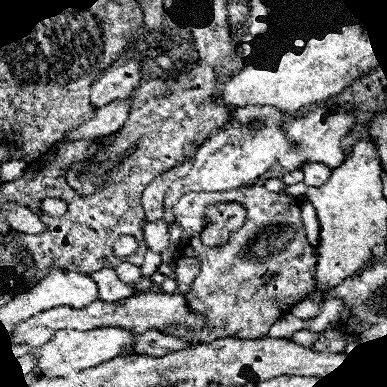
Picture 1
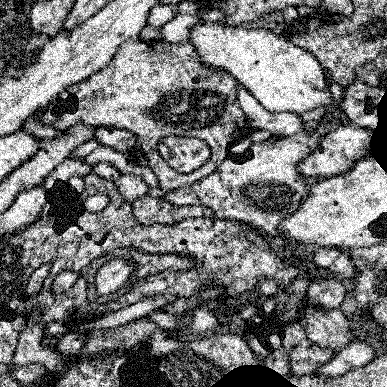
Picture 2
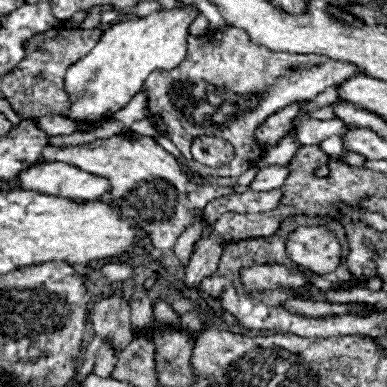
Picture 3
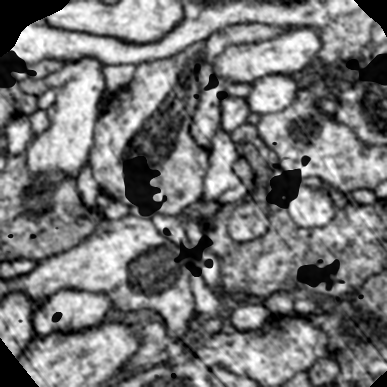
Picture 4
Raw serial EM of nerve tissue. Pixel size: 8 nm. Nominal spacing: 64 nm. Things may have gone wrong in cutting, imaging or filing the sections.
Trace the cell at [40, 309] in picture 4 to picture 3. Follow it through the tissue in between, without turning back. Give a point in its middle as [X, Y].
[57, 179]

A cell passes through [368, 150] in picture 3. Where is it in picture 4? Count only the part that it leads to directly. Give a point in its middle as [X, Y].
[271, 94]

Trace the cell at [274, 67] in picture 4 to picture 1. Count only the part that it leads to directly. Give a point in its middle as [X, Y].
[70, 351]

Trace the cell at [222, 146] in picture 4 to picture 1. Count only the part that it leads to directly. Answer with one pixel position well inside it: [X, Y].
[152, 260]

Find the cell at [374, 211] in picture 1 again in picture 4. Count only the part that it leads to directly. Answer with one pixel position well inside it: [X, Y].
[65, 146]

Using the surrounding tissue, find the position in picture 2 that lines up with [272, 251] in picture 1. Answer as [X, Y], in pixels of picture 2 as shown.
[194, 97]

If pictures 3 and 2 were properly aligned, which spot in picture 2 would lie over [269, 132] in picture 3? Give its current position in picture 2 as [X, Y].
[124, 143]

